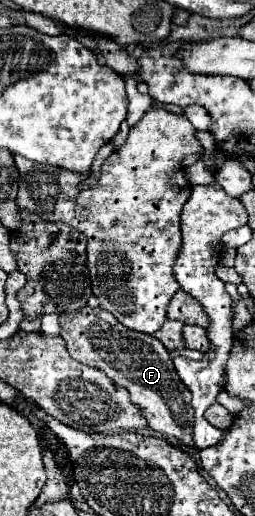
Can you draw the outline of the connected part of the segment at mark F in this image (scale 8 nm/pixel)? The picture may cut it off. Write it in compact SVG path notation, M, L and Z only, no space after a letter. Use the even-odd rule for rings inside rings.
M84 307L82 311L60 317L62 339L66 341L72 359L102 369L116 385L126 387L132 403L142 409L152 431L194 447L194 409L190 407L190 391L186 391L184 383L178 379L170 353L154 335L130 331L110 311L100 307Z

